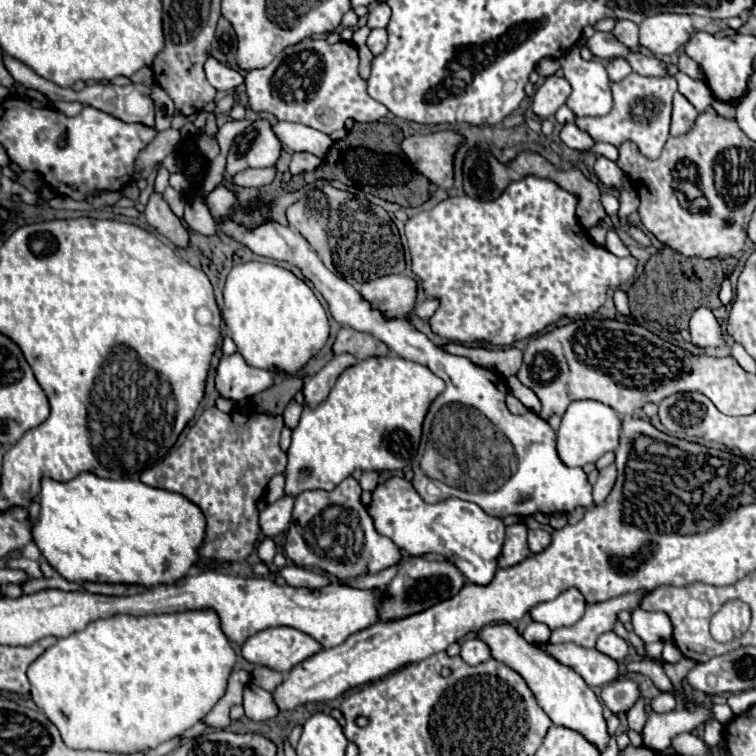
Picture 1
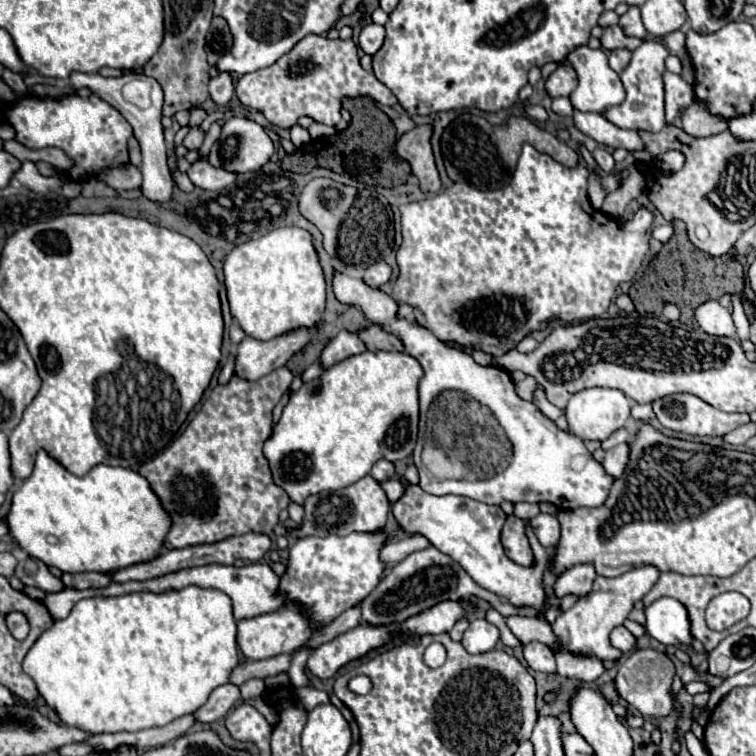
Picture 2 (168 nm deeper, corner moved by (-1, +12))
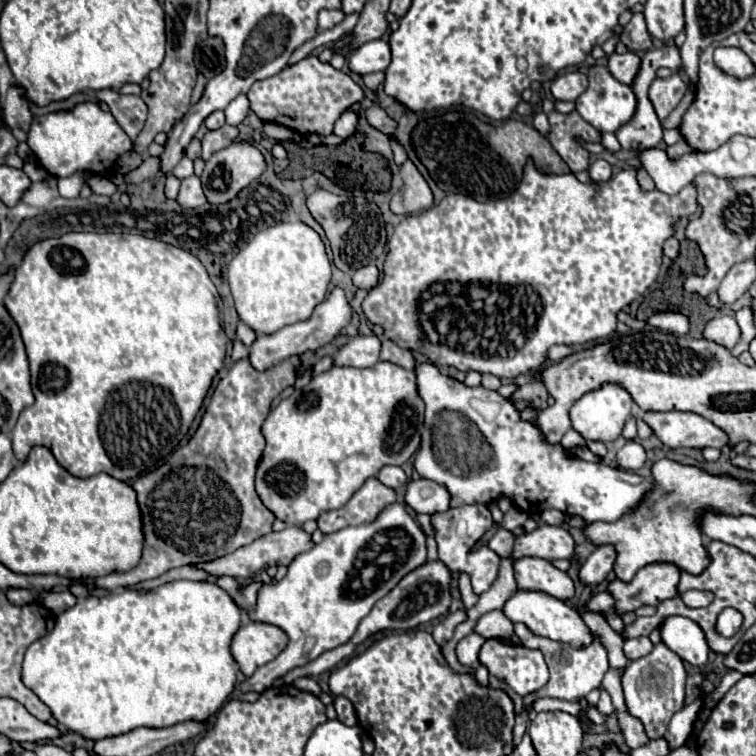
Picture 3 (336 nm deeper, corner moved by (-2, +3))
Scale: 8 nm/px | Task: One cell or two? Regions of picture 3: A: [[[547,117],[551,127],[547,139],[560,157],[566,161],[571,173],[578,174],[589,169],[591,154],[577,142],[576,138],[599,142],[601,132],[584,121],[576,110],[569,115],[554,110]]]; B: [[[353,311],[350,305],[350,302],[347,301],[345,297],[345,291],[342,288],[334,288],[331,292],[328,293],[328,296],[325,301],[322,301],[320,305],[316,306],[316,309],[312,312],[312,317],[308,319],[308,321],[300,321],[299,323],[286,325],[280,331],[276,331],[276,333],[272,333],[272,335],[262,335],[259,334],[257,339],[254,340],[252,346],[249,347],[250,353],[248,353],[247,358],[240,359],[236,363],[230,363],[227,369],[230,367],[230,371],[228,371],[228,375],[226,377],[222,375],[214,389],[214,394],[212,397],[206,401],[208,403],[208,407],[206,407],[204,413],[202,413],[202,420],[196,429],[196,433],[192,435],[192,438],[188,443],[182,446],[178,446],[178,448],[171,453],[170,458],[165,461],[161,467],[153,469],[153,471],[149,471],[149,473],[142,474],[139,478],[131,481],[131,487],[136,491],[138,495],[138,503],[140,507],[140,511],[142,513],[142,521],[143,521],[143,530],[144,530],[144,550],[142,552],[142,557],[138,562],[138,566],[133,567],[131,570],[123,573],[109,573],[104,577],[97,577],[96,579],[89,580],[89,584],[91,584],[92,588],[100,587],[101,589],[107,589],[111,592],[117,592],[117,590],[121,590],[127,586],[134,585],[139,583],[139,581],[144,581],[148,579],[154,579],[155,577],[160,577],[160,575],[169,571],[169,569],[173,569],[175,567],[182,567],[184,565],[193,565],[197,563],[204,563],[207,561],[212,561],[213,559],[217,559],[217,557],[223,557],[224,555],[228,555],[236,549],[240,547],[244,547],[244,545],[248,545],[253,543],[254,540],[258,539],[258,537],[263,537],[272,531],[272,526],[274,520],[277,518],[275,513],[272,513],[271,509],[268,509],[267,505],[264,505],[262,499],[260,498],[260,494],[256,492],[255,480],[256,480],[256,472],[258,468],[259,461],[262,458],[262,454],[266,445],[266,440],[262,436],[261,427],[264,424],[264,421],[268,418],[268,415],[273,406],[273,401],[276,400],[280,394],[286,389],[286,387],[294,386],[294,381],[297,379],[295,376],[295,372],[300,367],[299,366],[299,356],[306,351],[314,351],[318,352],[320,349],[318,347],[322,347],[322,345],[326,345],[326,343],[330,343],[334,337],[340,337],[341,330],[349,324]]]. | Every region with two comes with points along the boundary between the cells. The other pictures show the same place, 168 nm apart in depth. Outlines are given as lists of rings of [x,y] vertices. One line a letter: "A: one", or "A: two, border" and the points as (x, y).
A: one
B: two, border (298, 356), (290, 356), (286, 360), (282, 360), (262, 371), (254, 368), (246, 358)

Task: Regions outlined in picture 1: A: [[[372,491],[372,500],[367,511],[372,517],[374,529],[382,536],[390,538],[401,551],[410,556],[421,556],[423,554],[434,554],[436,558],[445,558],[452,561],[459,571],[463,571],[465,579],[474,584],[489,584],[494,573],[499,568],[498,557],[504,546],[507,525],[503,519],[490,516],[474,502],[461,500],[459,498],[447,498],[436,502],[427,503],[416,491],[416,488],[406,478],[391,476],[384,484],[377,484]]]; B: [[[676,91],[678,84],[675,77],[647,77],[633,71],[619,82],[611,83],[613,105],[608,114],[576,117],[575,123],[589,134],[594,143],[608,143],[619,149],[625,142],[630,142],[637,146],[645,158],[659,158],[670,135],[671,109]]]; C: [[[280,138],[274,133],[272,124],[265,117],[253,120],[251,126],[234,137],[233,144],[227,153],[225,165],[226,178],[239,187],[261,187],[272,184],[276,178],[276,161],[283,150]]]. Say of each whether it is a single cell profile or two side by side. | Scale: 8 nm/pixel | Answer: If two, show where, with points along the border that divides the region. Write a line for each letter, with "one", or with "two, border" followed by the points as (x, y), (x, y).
A: one
B: one
C: two, border (274, 165), (246, 167), (228, 178)

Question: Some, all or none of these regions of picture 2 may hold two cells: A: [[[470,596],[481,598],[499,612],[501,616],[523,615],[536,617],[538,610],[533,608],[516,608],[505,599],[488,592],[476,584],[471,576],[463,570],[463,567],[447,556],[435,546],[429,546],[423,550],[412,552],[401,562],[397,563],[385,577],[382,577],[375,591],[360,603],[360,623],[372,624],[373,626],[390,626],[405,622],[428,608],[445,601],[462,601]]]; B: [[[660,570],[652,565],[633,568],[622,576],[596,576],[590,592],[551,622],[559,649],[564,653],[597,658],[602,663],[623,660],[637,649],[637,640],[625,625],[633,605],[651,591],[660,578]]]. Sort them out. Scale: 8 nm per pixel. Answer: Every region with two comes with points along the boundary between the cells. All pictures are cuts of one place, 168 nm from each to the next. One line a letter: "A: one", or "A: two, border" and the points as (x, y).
A: one
B: two, border (624, 624), (617, 625), (609, 634), (609, 641), (624, 656)

